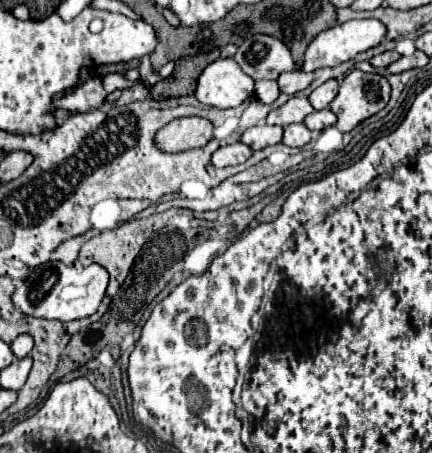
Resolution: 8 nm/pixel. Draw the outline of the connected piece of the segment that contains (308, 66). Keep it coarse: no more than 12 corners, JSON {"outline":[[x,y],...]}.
{"outline":[[377,19],[335,25],[311,41],[303,71],[335,67],[377,47]]}

